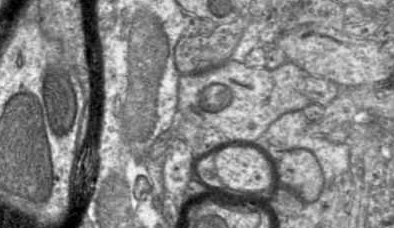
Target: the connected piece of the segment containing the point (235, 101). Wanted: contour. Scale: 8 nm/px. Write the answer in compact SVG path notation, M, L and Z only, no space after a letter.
M230 59L200 73L181 75L178 111L197 126L220 131L228 140L255 142L280 116L302 111L311 104L305 94L306 75L289 60L275 69L268 69L247 67L244 63Z

